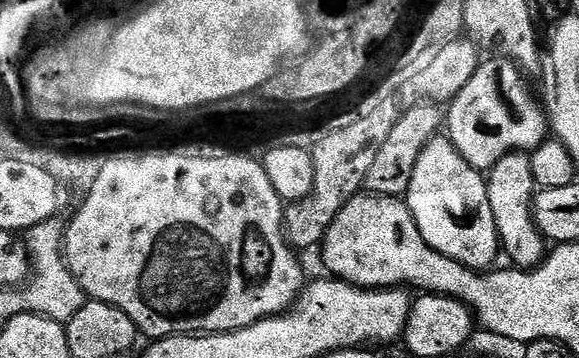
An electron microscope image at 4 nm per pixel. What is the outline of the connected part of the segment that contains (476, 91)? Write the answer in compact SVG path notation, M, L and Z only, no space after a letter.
M506 63L499 73L494 65L479 68L461 95L449 102L444 113L445 136L472 168L488 171L496 167L504 155L530 153L547 140L547 110L538 106L522 76L523 70L513 63Z

